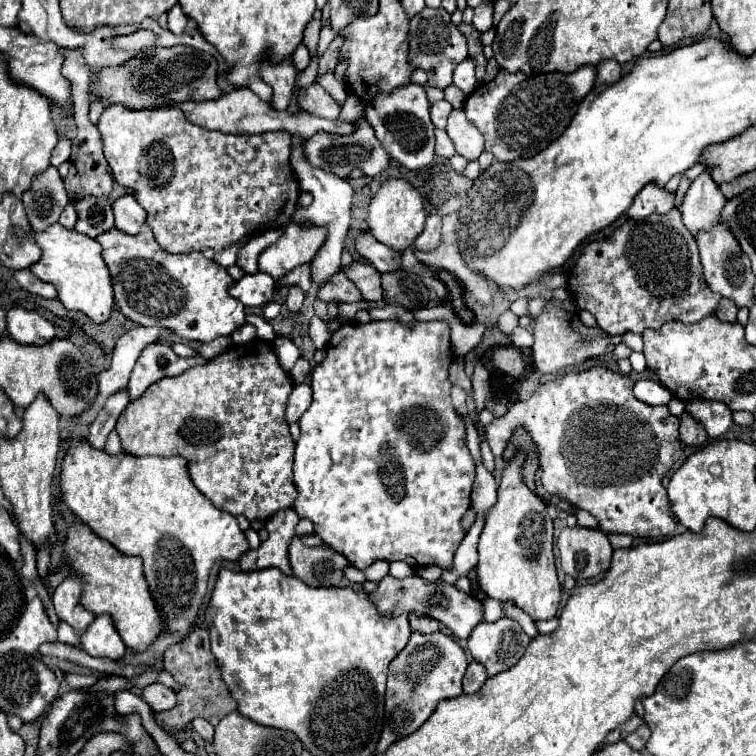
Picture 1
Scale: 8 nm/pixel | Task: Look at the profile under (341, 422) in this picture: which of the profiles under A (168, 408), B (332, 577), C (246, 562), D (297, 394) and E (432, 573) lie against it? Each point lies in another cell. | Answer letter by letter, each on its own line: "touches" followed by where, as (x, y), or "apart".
A: touches (293, 475)
B: touches (333, 549)
C: touches (296, 512)
D: touches (309, 402)
E: touches (431, 564)

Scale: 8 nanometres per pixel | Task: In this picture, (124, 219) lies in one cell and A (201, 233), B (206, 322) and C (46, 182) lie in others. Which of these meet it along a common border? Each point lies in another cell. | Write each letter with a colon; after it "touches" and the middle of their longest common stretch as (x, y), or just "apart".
A: touches (141, 206)
B: touches (127, 232)
C: apart

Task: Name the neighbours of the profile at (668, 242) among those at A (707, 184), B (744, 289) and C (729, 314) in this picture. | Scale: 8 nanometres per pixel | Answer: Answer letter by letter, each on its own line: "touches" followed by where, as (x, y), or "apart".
A: touches (683, 222)
B: touches (701, 269)
C: touches (716, 305)

